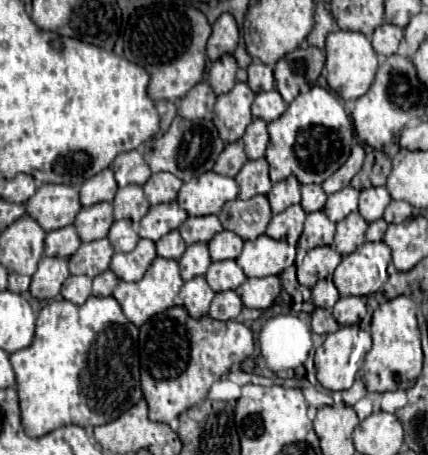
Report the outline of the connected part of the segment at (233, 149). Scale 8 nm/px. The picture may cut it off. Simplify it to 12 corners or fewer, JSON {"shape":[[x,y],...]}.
{"shape":[[242,141],[224,147],[214,171],[234,177],[248,161]]}

